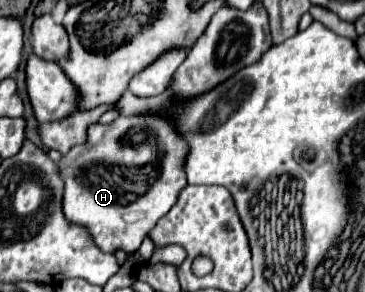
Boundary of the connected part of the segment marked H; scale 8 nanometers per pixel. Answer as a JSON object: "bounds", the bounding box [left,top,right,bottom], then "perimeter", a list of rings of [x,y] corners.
{"bounds":[58,115,186,253],"perimeter":[[[130,115],[118,117],[108,125],[92,123],[88,127],[86,141],[72,147],[58,163],[60,179],[64,181],[62,213],[70,223],[86,227],[94,245],[102,253],[116,253],[118,249],[124,253],[134,253],[156,221],[176,203],[176,195],[186,187],[184,155],[186,143],[180,135],[176,135],[170,119]]]}

